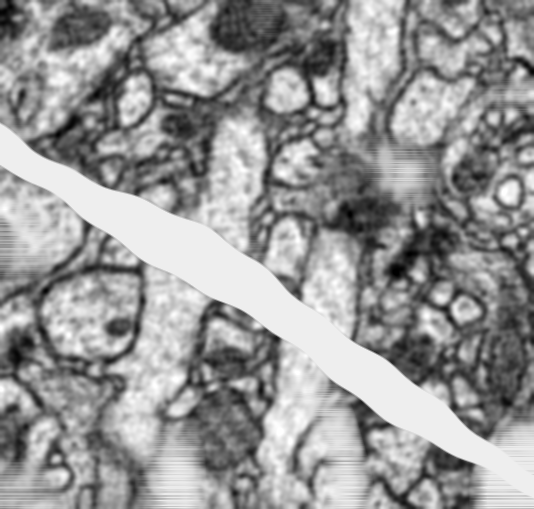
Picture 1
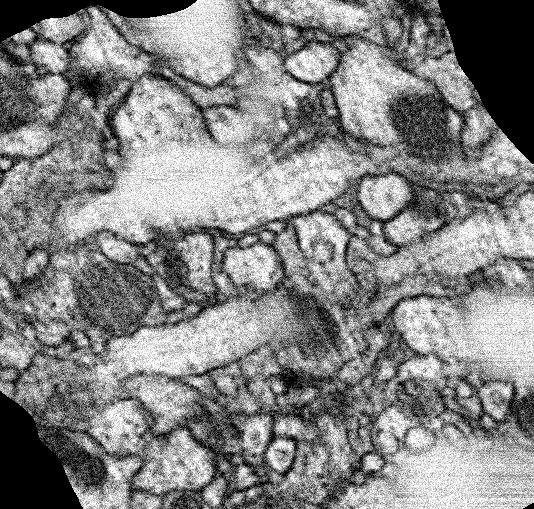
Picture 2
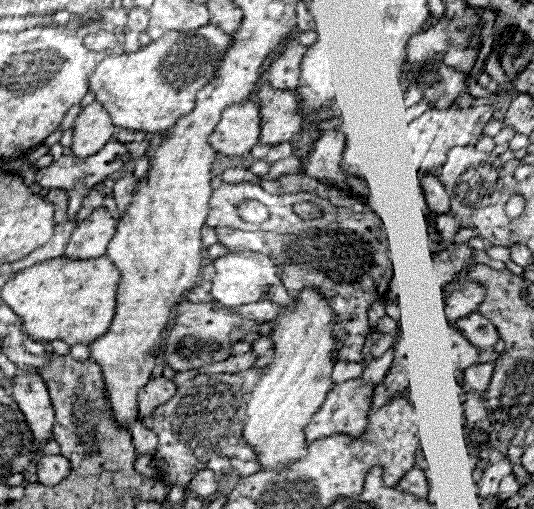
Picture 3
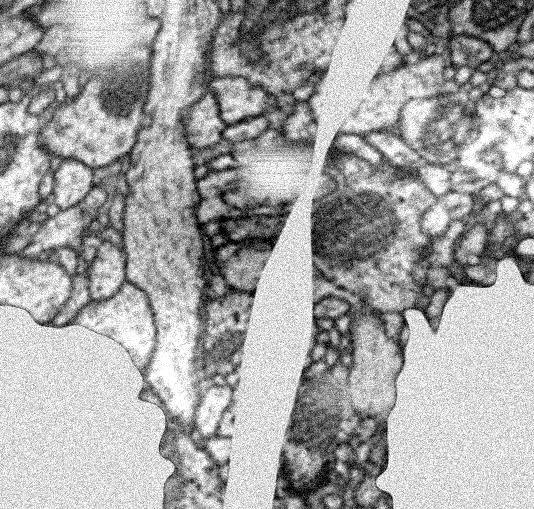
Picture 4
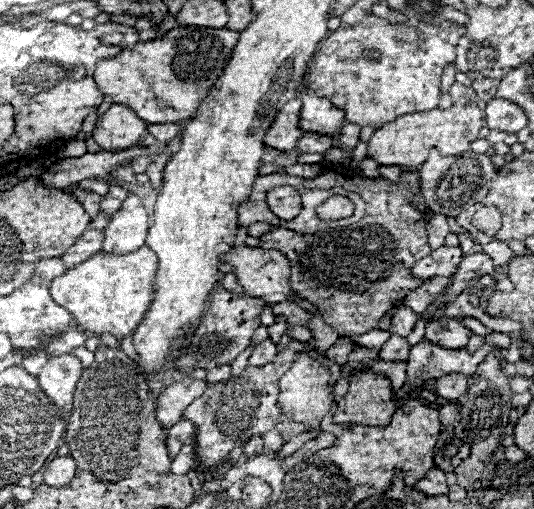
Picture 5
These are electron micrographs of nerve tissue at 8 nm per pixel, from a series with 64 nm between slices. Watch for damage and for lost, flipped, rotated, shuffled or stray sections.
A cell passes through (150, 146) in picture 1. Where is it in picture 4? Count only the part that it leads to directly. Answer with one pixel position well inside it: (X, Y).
(69, 228)

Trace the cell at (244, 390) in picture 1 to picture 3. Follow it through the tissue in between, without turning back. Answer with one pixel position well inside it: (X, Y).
(240, 363)

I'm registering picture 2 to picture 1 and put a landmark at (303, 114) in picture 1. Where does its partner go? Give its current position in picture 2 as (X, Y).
(368, 219)

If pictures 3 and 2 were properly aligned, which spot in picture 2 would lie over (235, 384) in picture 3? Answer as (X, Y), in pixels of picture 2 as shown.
(154, 307)

